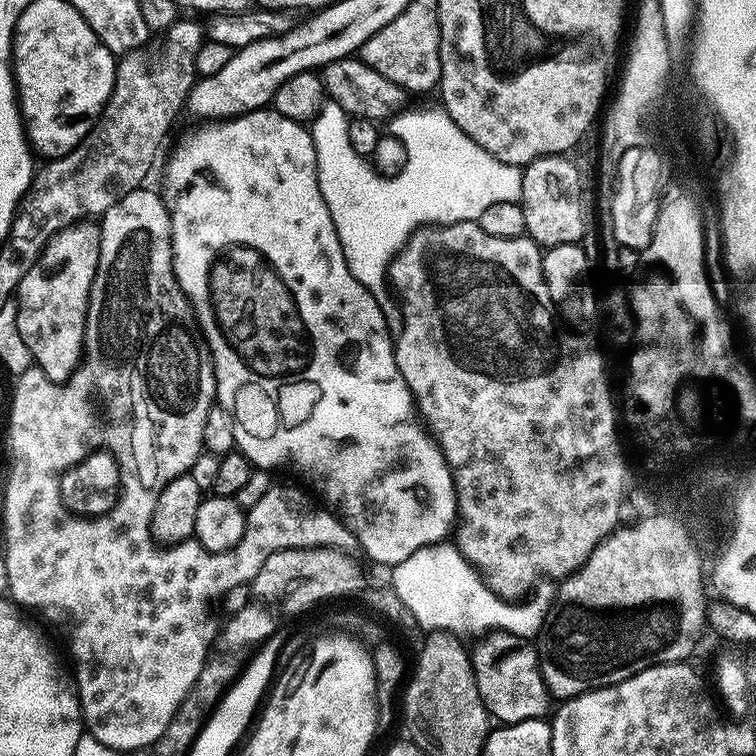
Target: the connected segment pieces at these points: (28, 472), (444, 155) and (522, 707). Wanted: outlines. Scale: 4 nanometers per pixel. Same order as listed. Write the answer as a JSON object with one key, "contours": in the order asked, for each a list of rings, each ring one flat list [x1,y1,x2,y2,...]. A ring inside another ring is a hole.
{"contours":[[[148,186,135,188,126,198,114,202,110,210,106,210,99,221,100,229,100,253,98,254,98,270,94,282,90,286,90,298,88,299,88,317,84,327,84,351,80,357,80,363,76,365,76,371,61,382,52,380,45,374,39,366,33,366,26,371,19,373,24,379,24,416,18,416,18,448,22,450,22,456,18,456,18,464,10,464,8,471,8,485,4,488,4,516,11,523,11,528,7,530,4,538,4,556,2,562,6,566,8,575,8,592,11,599,17,605,25,609,37,608,40,612,45,612,56,624,61,624,68,631,68,644,72,647,72,660,76,663,74,668,74,684,78,689,80,698,80,711,82,713,82,724,87,735,98,738,107,748,112,748,117,754,132,752,135,748,151,749,158,738,170,726,172,715,180,709,180,703,190,694,198,674,202,670,205,660,210,655,208,643,212,639,217,639,218,624,212,617,212,612,208,609,211,600,219,601,234,586,248,584,262,570,262,562,270,558,278,550,287,548,338,548,341,550,352,550,357,547,356,536,350,531,344,521,336,515,335,511,327,507,315,504,306,493,300,488,291,488,288,484,277,483,269,492,262,494,262,498,257,502,255,508,251,509,250,519,245,523,244,533,240,539,238,550,227,553,228,577,225,580,199,580,196,577,196,560,205,559,206,553,199,546,157,546,152,539,150,530,150,518,154,514,154,506,158,502,158,494,174,478,188,474,195,464,197,456,205,451,203,442,203,430,206,425,208,411,213,408,216,398,216,379,212,373,212,365,207,359,200,357,201,345,198,343,198,325,196,315,192,312,190,302,186,294,176,281,174,266,172,265,172,223,168,208,164,204,164,197,159,191,151,192],[148,380,152,388,152,416,150,416,150,430,134,430,134,420,136,412,140,410,140,386,142,382],[104,449,112,453,116,464,120,468,120,482,118,485,118,495,114,503,107,509,105,514,96,514,91,518,87,516,77,516,70,512,64,505,62,495,62,481,65,472,76,467,82,460,87,460,93,452]],[[328,100,311,121,310,131,315,148,319,190,334,221,347,268,352,271,354,278,358,278,358,282,362,282,362,286,370,290,370,294,374,294,382,310,382,318,386,318,386,326,395,338,402,330,402,314,397,301,390,295,390,288,386,283,387,269,405,241,419,226,454,220,476,222,479,221,482,210,486,210,486,206,494,206,494,202,519,201,524,173,517,165,502,162,486,150,482,150,482,146,475,144,449,118,447,112,437,110,437,112,404,112,401,116,393,118,390,132,400,139,402,146,406,146,406,166,397,175,383,176,350,144,349,119,337,103]],[[492,630,471,649,472,669,478,682,478,694,486,706,489,717,501,725,539,720,548,708,550,693,540,673,541,657,525,637,503,630]]]}

